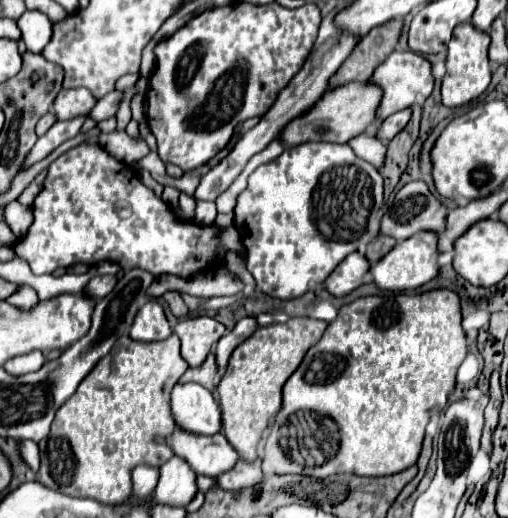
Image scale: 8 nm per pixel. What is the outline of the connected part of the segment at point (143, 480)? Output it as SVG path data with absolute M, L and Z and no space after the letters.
M136 466L132 470L132 484L134 484L134 496L150 496L158 484L160 468L158 466Z

